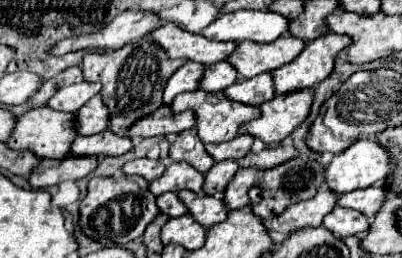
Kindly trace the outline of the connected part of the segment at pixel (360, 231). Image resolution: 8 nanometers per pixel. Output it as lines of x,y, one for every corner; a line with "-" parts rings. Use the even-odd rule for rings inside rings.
336,206
326,218
324,218
324,228
328,228
336,238
346,238
346,236
360,236
368,234
370,220
364,218
364,214
356,210
344,210
342,206

